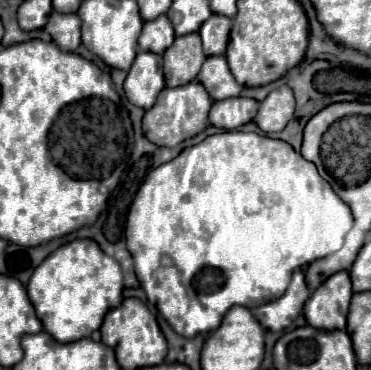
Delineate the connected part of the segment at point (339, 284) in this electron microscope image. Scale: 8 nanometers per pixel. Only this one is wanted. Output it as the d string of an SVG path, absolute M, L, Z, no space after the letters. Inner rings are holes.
M348 272L332 274L320 288L316 288L304 304L306 322L314 328L346 328L348 304L352 298L352 286Z

